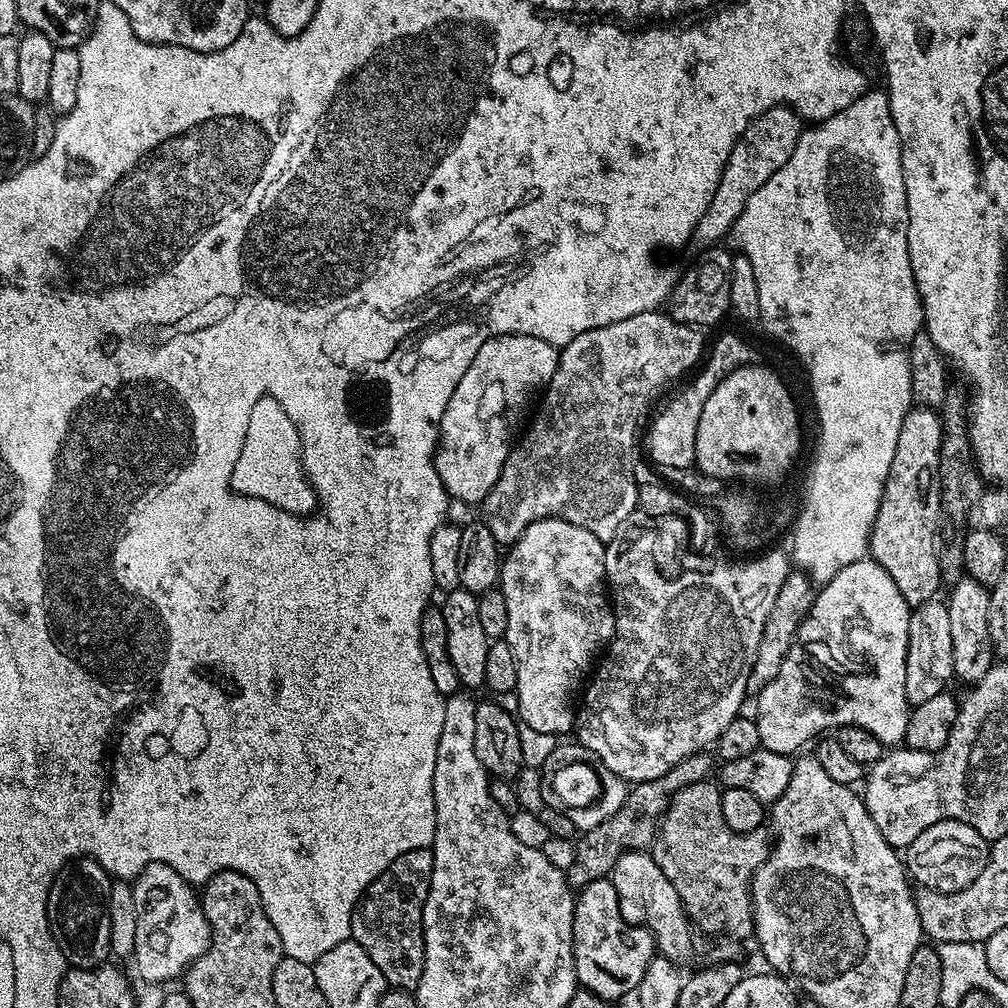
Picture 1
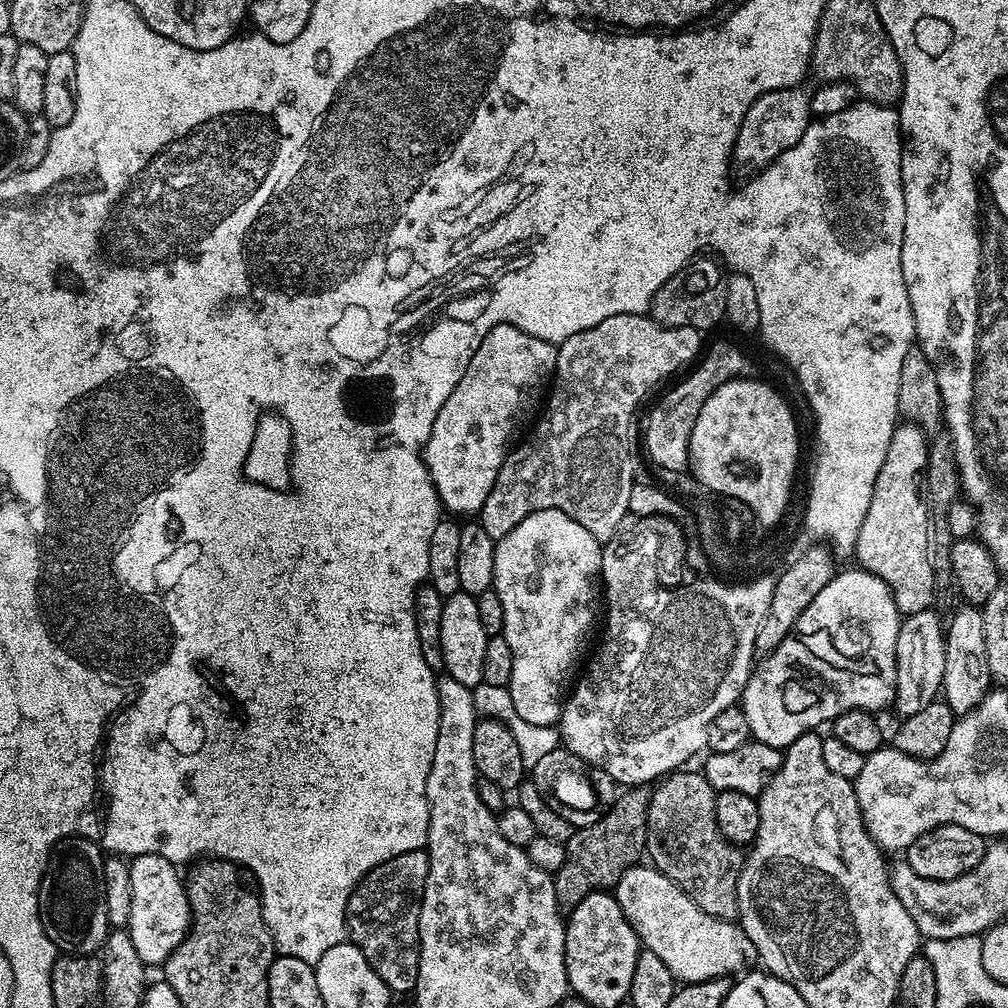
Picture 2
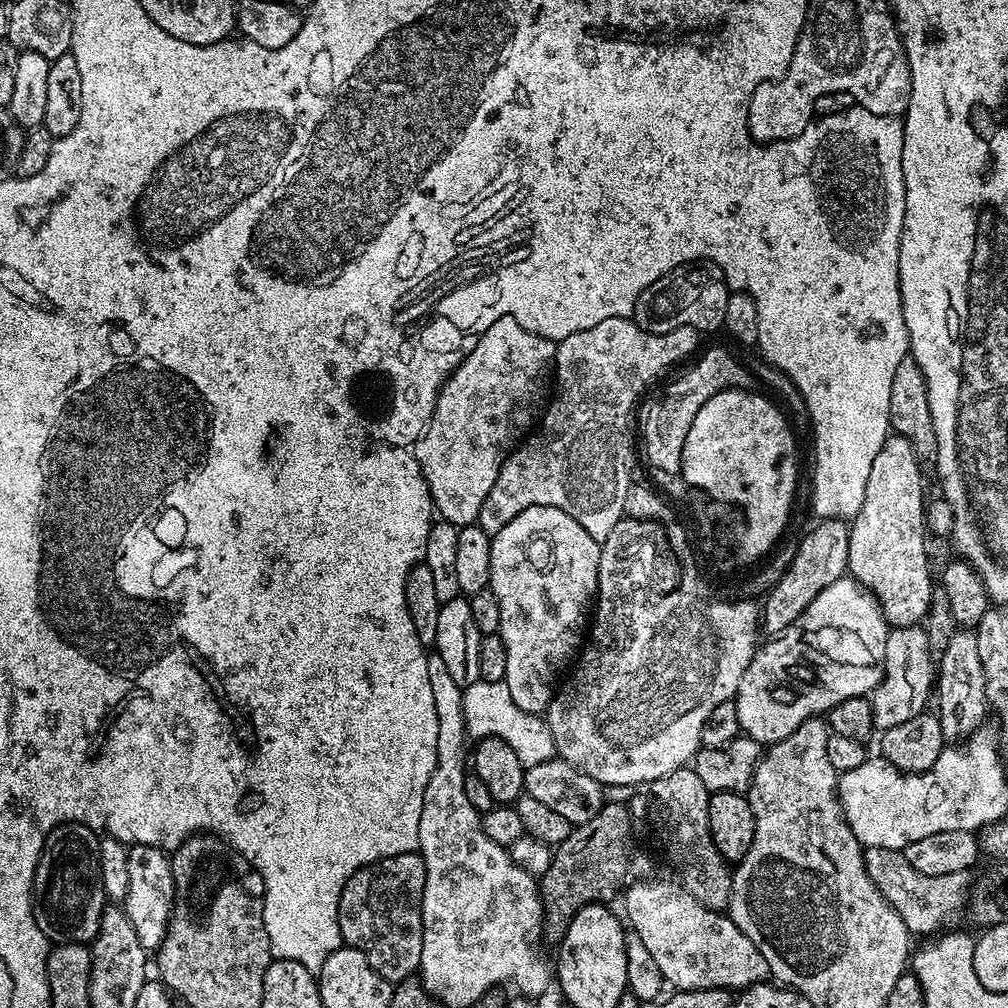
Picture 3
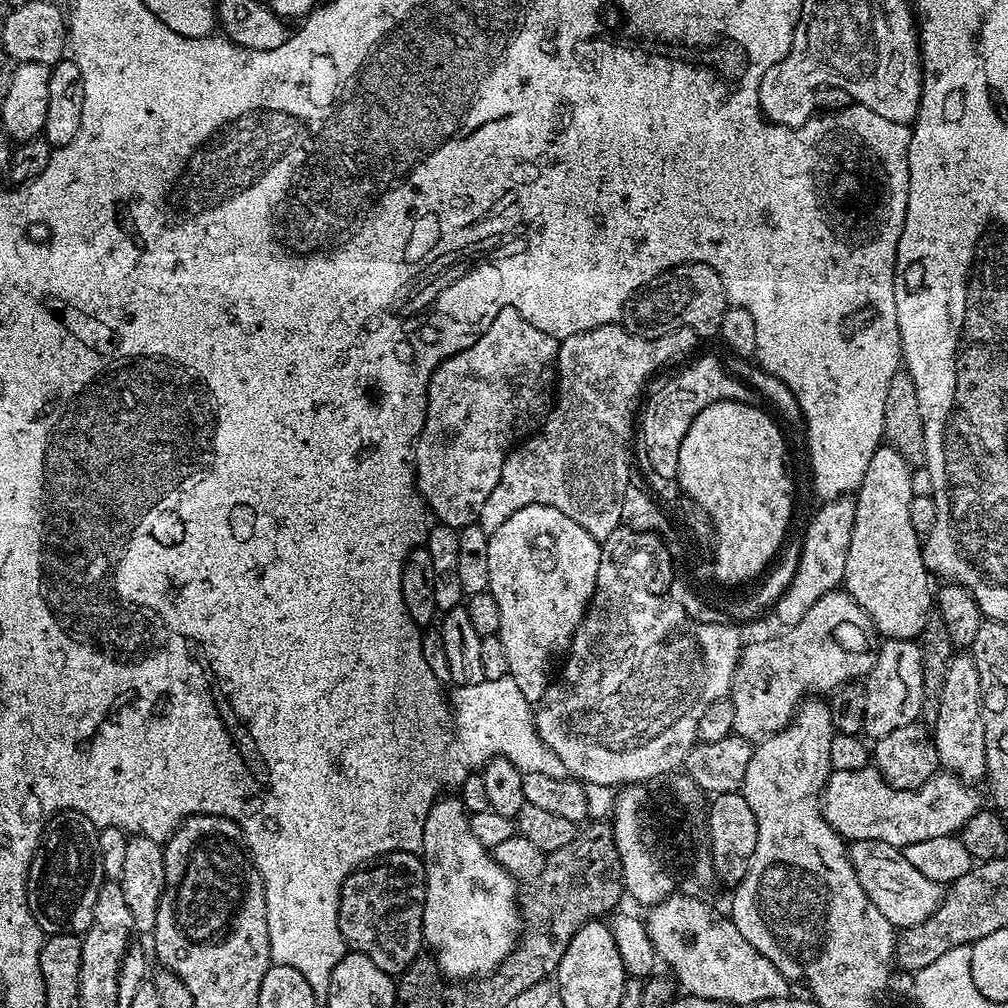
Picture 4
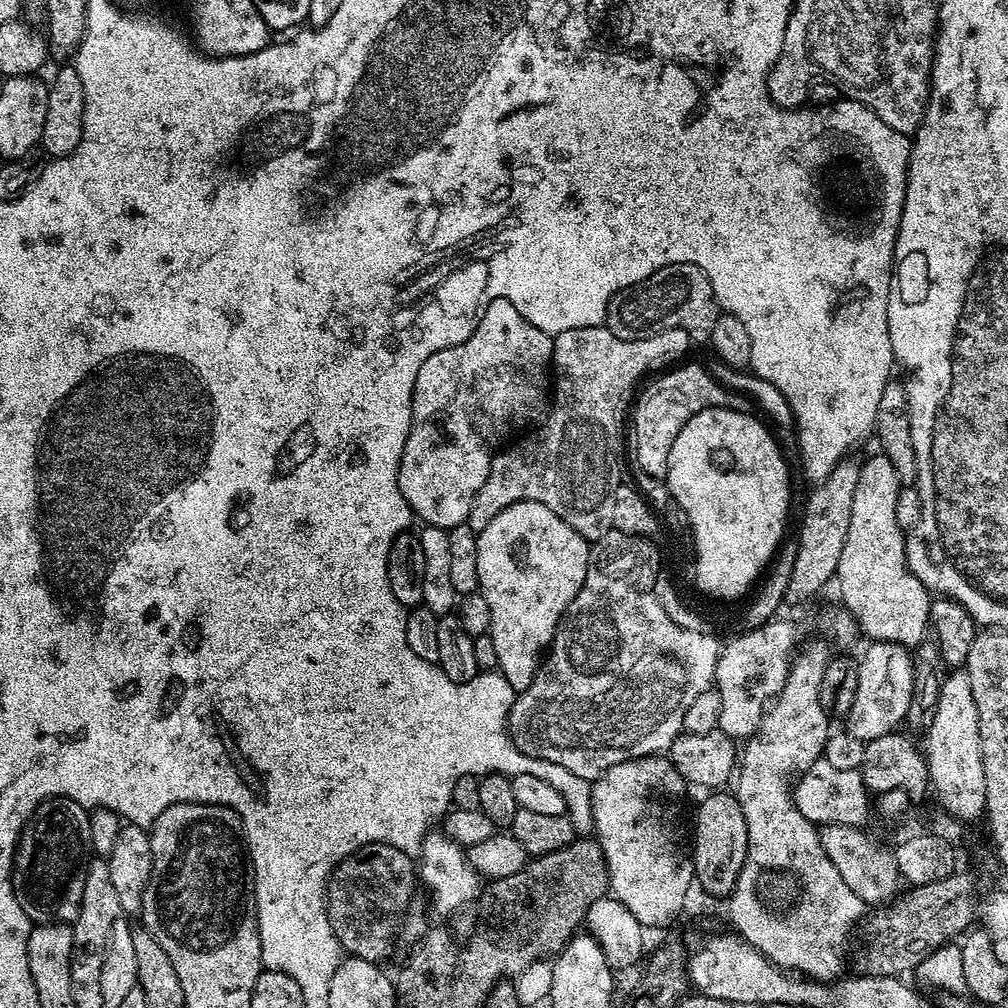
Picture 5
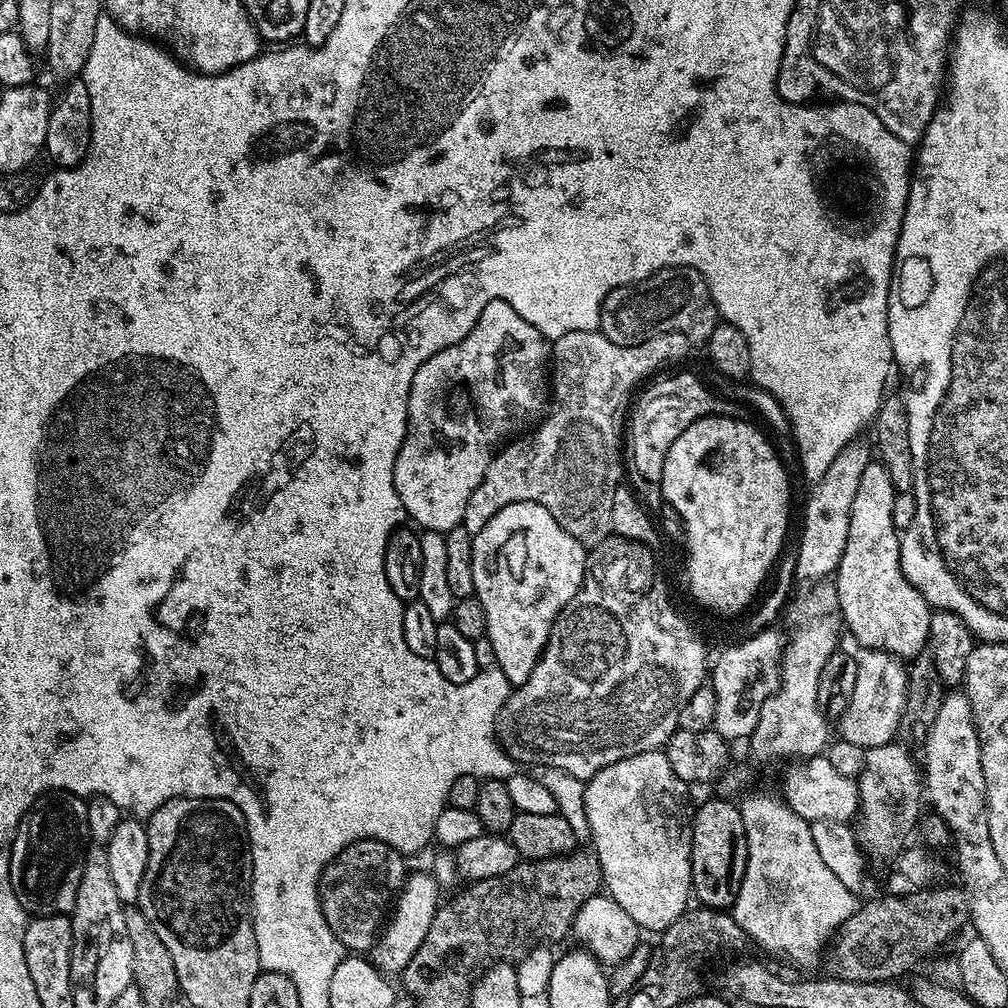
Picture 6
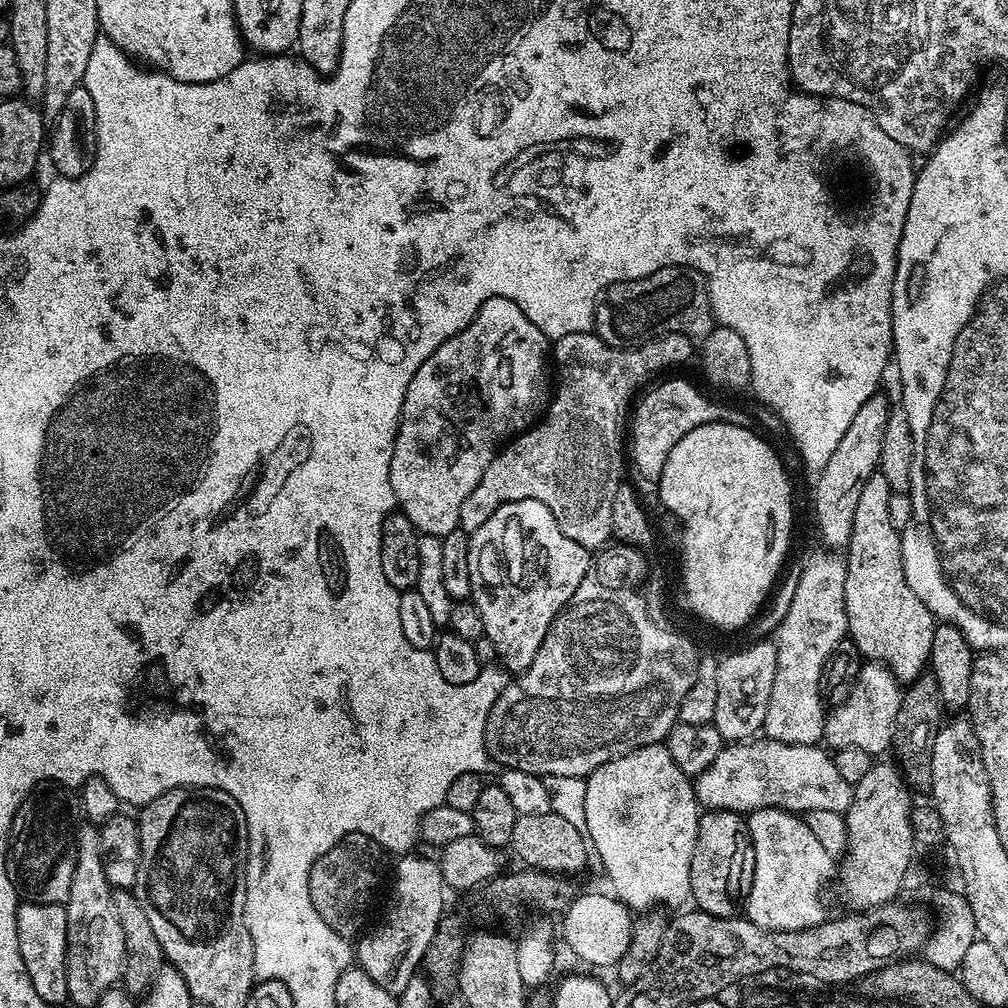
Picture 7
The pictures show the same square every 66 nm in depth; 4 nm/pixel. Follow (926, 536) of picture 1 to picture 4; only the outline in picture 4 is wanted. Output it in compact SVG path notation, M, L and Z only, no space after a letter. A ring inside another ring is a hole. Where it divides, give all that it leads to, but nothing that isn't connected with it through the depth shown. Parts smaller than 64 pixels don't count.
M884 442L874 450L874 458L870 458L870 466L866 466L866 474L854 493L854 530L850 534L842 588L866 610L877 633L889 640L916 640L934 608L934 588L928 585L930 573L924 564L922 536L916 533L916 524L912 521L912 476L914 470L906 458Z

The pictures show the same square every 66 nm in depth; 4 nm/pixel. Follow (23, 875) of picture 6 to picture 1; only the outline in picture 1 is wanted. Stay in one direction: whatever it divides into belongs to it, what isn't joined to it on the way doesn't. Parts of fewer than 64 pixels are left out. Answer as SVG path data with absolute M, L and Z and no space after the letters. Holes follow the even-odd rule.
M81 858L72 861L52 880L48 895L48 925L58 950L73 968L99 968L109 959L110 914L108 889L110 877L96 860Z

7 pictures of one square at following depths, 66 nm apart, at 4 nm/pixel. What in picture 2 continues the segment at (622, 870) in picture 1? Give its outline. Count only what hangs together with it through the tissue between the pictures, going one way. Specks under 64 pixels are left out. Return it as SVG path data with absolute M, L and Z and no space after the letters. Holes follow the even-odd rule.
M637 862L624 871L618 878L614 895L622 914L639 936L641 945L647 951L658 954L658 959L666 966L666 970L670 970L670 974L681 985L697 984L706 982L710 978L722 978L723 976L732 978L749 971L757 963L758 957L754 942L746 938L739 923L706 914L706 910L702 910L702 906L695 904L673 880L666 878L666 874L662 874L647 863Z

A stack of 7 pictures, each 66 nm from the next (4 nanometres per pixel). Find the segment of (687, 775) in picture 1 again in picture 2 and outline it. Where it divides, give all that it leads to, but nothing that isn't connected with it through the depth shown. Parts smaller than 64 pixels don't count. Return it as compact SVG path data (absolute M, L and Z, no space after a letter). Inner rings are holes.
M632 786L621 791L616 801L590 826L573 831L565 844L566 862L554 874L556 897L561 909L571 910L595 892L615 889L618 878L645 855L648 842L649 789Z

